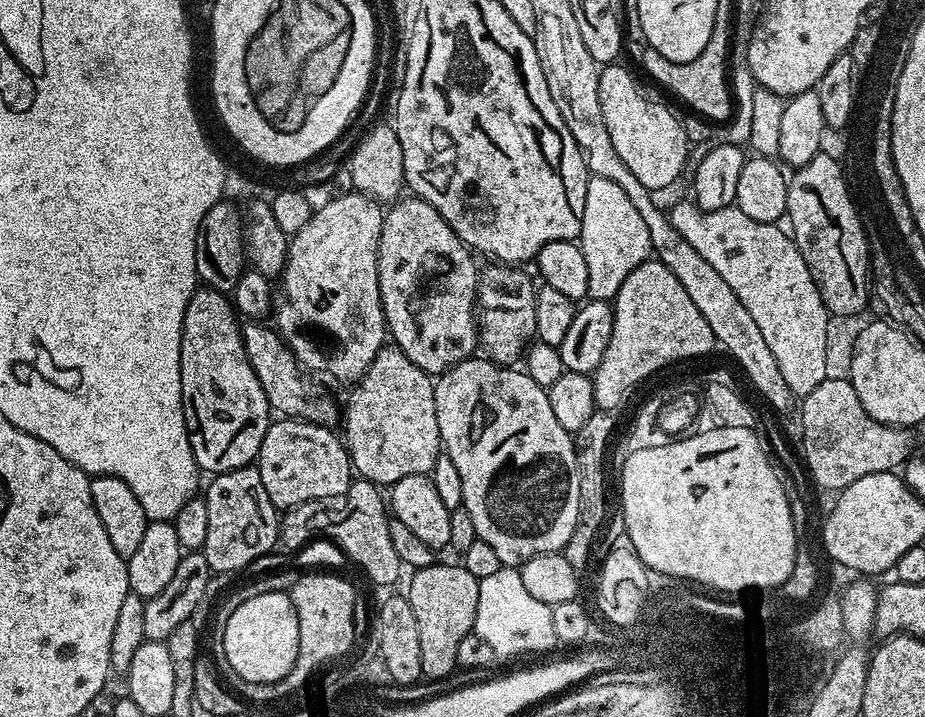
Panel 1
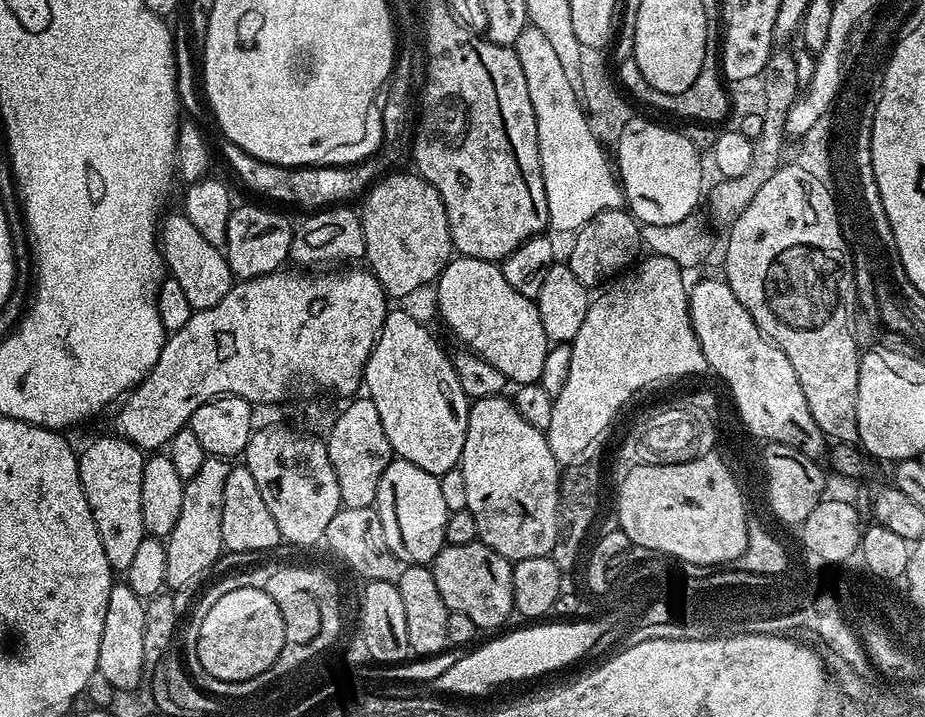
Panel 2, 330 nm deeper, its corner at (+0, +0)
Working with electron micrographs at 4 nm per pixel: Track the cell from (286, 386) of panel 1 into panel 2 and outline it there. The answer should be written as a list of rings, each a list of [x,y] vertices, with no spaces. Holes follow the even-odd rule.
[[[180,218],[165,236],[163,233],[162,240],[167,271],[171,279],[182,286],[186,293],[186,302],[190,302],[194,310],[209,308],[222,302],[222,298],[226,298],[234,283],[227,255],[221,249],[210,246],[210,242],[206,242],[206,238],[202,238],[202,234],[194,230],[194,226],[187,218]]]

